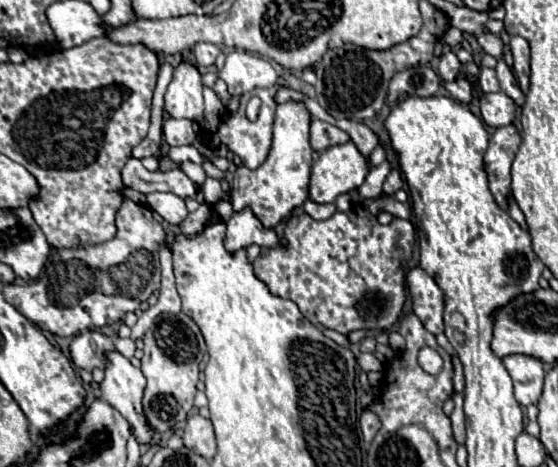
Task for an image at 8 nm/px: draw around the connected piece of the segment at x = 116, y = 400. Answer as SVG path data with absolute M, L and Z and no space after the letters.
M107 352L107 360L109 366L105 368L105 380L101 382L101 398L127 418L137 442L149 446L155 430L149 426L143 412L145 376L119 352Z

